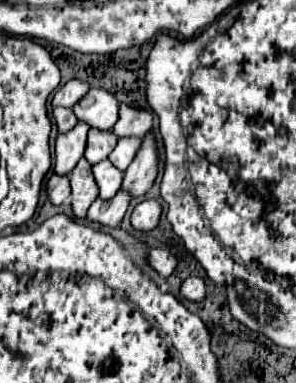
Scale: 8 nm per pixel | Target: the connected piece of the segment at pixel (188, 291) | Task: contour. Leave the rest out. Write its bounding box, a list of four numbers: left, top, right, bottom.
[179,277,205,301]

